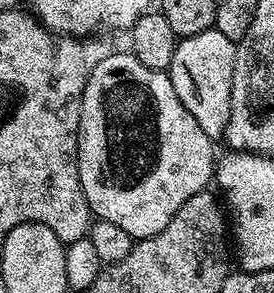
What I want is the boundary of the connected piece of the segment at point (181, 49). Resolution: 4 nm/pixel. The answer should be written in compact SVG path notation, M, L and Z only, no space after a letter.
M212 27L199 34L180 37L175 58L171 58L171 66L167 70L171 86L175 86L175 94L179 94L179 102L191 110L203 134L210 138L224 137L231 118L231 74L235 74L236 53L234 40Z

